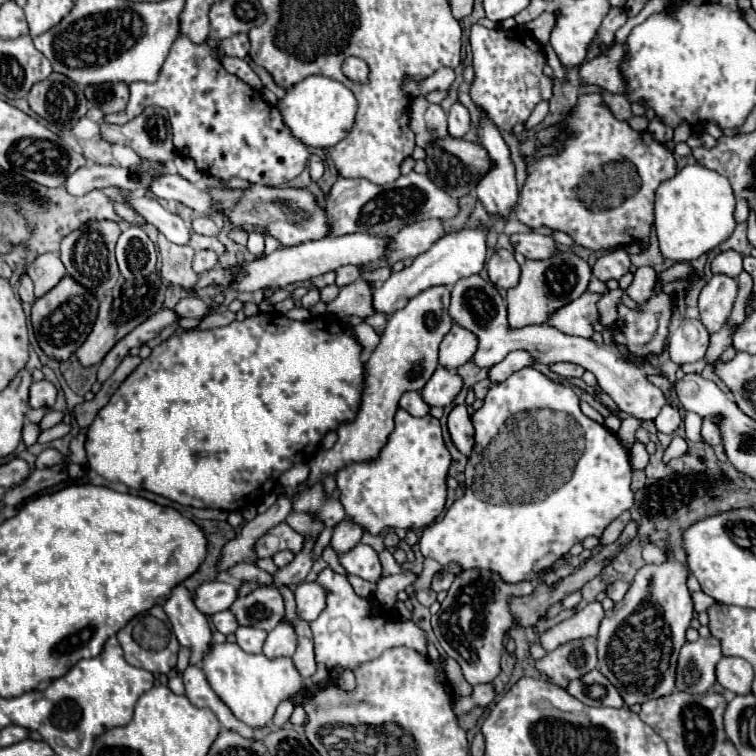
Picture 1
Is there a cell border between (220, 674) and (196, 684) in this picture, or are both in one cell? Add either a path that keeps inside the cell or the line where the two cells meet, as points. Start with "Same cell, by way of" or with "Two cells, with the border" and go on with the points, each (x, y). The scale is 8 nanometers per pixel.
Two cells, with the border (200, 664), (211, 689), (215, 691), (219, 699), (231, 709), (233, 715), (239, 721), (246, 723), (249, 727), (254, 727), (258, 731)

